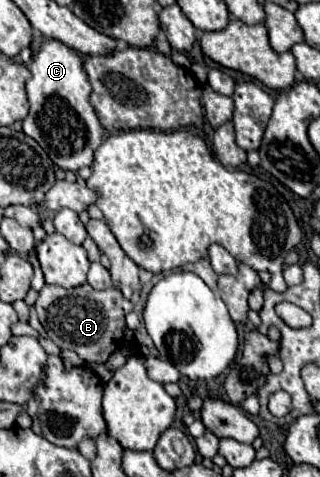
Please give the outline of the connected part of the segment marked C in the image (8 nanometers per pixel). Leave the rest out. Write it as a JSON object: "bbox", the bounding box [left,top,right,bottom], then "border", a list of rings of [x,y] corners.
{"bbox":[23,40,103,172],"border":[[[45,40],[41,50],[31,60],[31,78],[27,80],[29,114],[23,120],[23,132],[31,136],[49,158],[63,170],[77,172],[83,166],[91,166],[93,152],[103,142],[103,126],[89,104],[91,84],[83,70],[81,56],[59,40]]]}

